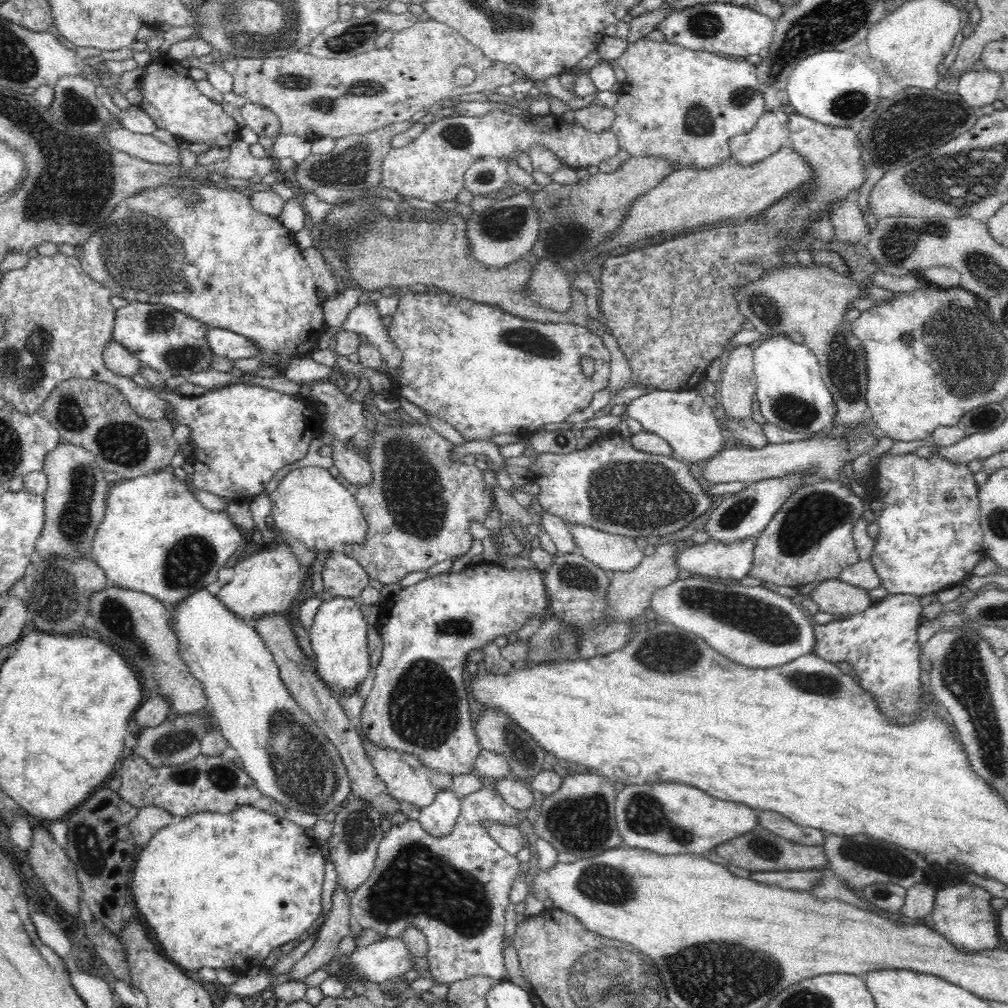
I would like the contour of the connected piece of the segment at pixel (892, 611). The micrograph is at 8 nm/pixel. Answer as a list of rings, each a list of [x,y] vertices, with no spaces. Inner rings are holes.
[[[887,595],[864,612],[852,614],[848,620],[836,617],[825,626],[814,624],[816,646],[812,653],[834,664],[852,664],[853,674],[860,678],[859,685],[875,696],[881,713],[890,722],[910,724],[916,718],[916,712],[930,708],[922,699],[921,681],[926,675],[926,666],[920,659],[917,634],[924,620],[922,609],[920,598],[916,595]]]

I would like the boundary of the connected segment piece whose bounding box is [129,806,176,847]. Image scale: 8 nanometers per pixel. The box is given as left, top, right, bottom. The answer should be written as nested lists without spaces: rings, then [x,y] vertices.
[[[157,806],[138,809],[137,815],[129,824],[131,838],[136,845],[144,847],[160,829],[174,823],[175,820],[173,814]]]

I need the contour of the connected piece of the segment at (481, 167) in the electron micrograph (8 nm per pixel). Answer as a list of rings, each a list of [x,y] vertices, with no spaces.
[[[494,157],[477,159],[464,175],[464,186],[473,196],[493,196],[510,180],[507,163]]]

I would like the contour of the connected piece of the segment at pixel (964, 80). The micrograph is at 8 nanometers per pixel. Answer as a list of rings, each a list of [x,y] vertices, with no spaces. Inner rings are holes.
[[[986,69],[982,72],[969,71],[958,80],[957,93],[967,106],[979,109],[985,104],[998,100],[998,89],[1002,86],[1002,77]]]

